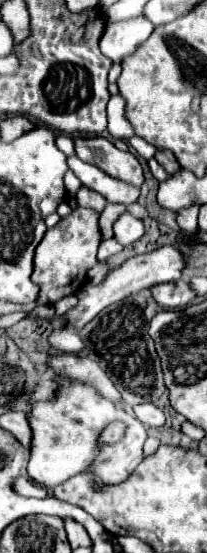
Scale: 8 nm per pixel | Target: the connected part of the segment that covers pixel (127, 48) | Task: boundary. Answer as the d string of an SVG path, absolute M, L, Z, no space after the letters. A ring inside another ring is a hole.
M137 16L125 22L115 22L109 24L99 40L101 52L111 60L111 62L121 62L125 56L131 56L155 30L147 18Z

